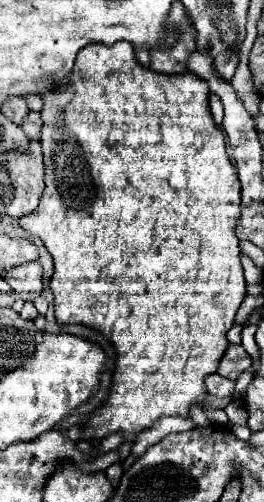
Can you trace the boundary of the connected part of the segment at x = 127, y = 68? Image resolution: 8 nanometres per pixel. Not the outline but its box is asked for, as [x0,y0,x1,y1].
[18,42,246,442]

